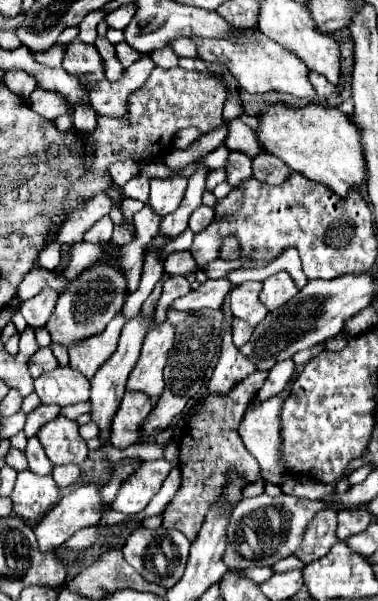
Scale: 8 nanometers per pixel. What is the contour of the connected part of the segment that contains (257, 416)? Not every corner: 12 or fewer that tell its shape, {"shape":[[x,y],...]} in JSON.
{"shape":[[284,392],[248,410],[240,438],[258,460],[262,478],[282,484],[280,408]]}

